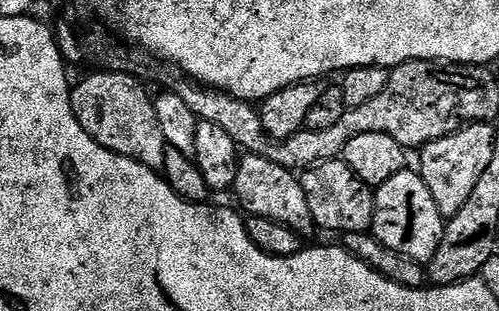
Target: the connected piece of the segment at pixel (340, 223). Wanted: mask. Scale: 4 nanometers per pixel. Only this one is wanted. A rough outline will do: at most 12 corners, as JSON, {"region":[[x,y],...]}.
{"region":[[343,160],[300,175],[314,227],[373,228],[374,191]]}

